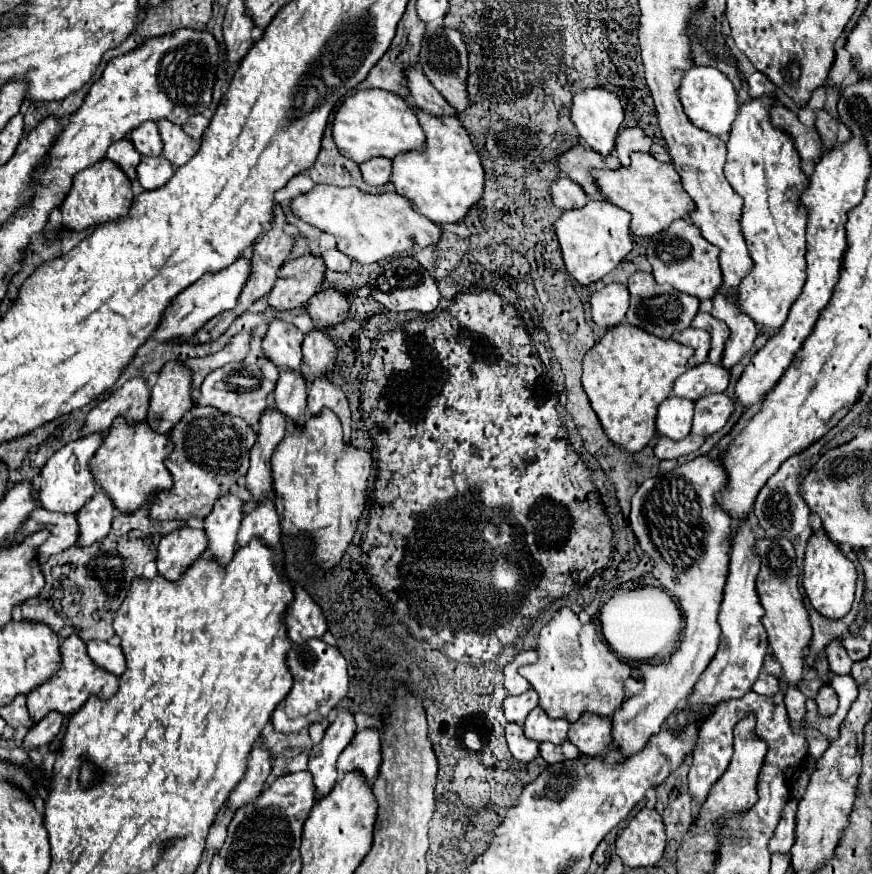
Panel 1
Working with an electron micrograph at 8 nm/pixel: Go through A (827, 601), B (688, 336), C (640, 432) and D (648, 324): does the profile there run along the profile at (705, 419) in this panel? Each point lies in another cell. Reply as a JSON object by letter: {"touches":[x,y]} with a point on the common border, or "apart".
{"A":"apart","B":"apart","C":"apart","D":"apart"}

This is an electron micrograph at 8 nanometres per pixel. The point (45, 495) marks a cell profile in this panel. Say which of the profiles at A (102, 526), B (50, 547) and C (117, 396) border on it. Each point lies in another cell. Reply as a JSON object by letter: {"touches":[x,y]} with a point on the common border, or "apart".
{"A":{"touches":[87,501]},"B":{"touches":[56,511]},"C":{"touches":[92,434]}}

